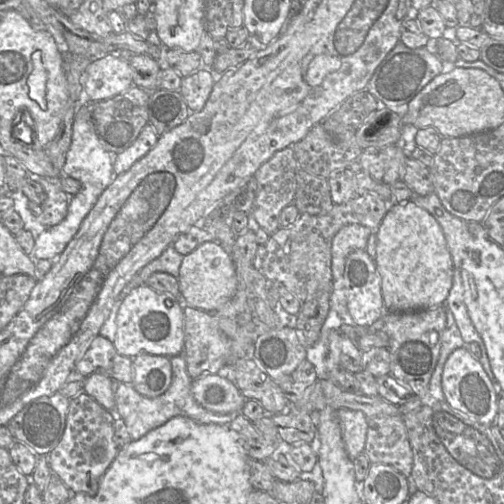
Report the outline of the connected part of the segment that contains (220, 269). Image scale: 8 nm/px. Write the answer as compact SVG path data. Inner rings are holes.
M217 241L204 242L183 257L178 275L180 299L184 304L214 313L236 293L238 281L231 255Z

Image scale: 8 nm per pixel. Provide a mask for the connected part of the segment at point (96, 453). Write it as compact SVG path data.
M85 392L70 399L64 433L46 457L52 475L59 477L72 494L96 495L101 478L119 451L113 439L114 420L113 412L105 410Z

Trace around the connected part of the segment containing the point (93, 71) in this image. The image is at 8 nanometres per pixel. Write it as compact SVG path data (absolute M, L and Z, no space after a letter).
M112 54L92 59L81 75L84 97L91 102L113 98L134 85L132 76L129 62Z

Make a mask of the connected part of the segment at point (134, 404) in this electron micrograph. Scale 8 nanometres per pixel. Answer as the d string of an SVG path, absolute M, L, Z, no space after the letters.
M183 353L171 357L172 382L165 393L155 398L140 395L131 384L118 383L115 392L115 414L127 427L132 441L139 440L151 430L177 416L188 417L201 424L229 425L237 414L213 413L196 402L192 394L192 379L188 374Z

